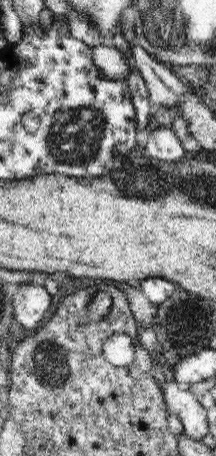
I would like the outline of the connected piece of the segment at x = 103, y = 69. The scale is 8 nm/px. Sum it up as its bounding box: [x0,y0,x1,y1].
[91,44,131,81]

